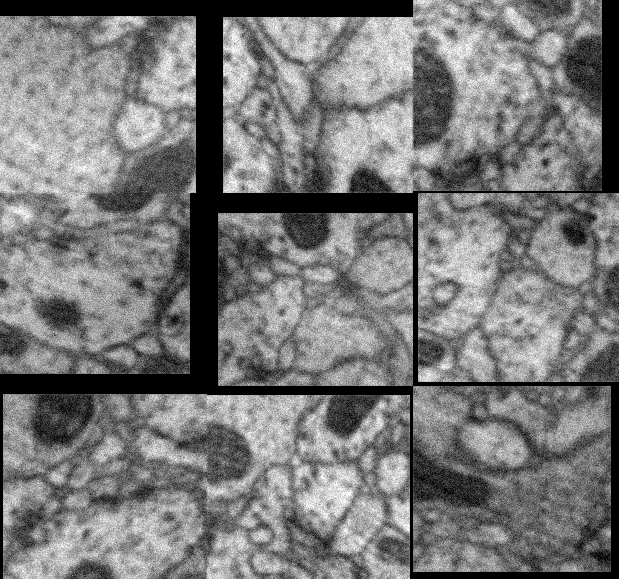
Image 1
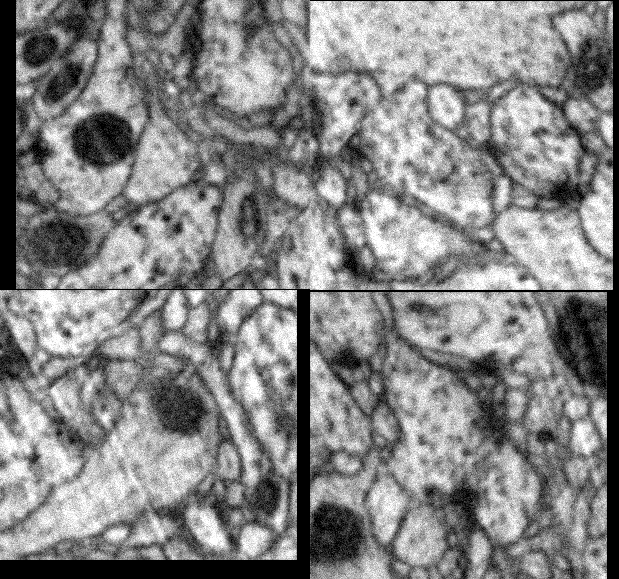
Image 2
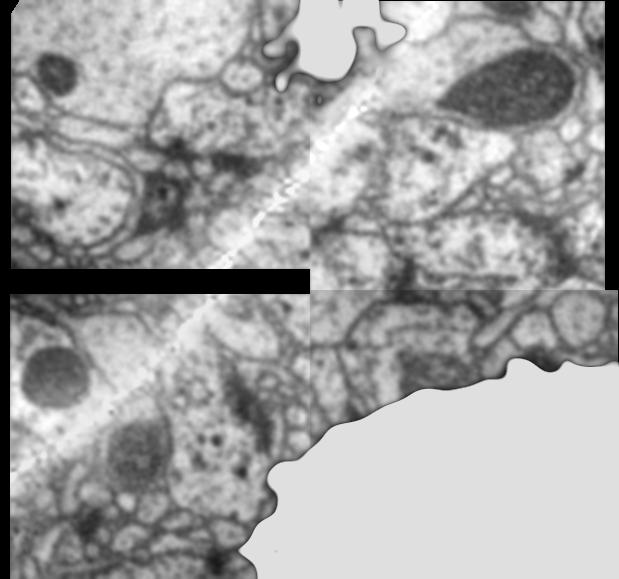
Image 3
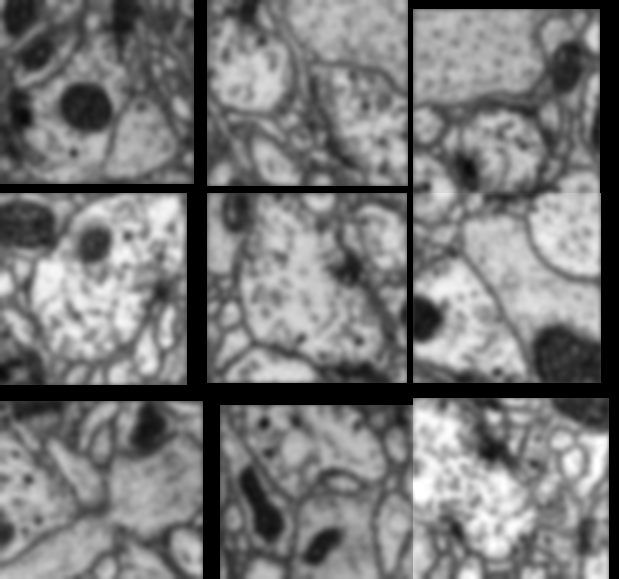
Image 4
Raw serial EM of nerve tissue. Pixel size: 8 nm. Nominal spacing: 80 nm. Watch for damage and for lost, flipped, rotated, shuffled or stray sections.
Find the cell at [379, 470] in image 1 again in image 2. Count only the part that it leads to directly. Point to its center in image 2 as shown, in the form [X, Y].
[332, 185]

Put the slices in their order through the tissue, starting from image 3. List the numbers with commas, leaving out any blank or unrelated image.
3, 2, 4, 1

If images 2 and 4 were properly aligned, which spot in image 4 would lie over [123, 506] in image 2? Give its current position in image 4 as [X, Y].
[112, 545]

